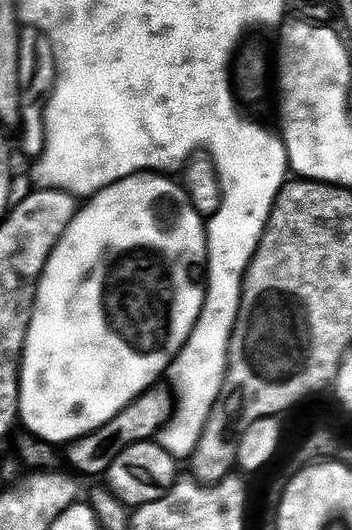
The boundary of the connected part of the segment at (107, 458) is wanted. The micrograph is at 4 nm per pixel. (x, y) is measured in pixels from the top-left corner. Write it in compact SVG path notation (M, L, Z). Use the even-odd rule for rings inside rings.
M159 386L148 388L129 407L121 410L121 414L117 414L117 418L109 418L109 422L105 422L105 426L101 426L97 430L93 430L89 434L85 434L81 438L77 438L66 445L65 452L67 452L67 460L72 464L70 467L76 473L84 472L87 476L102 477L110 470L113 461L122 452L129 450L129 446L154 441L159 429L169 414L169 408L168 405L167 408L165 406L161 389L162 387Z

